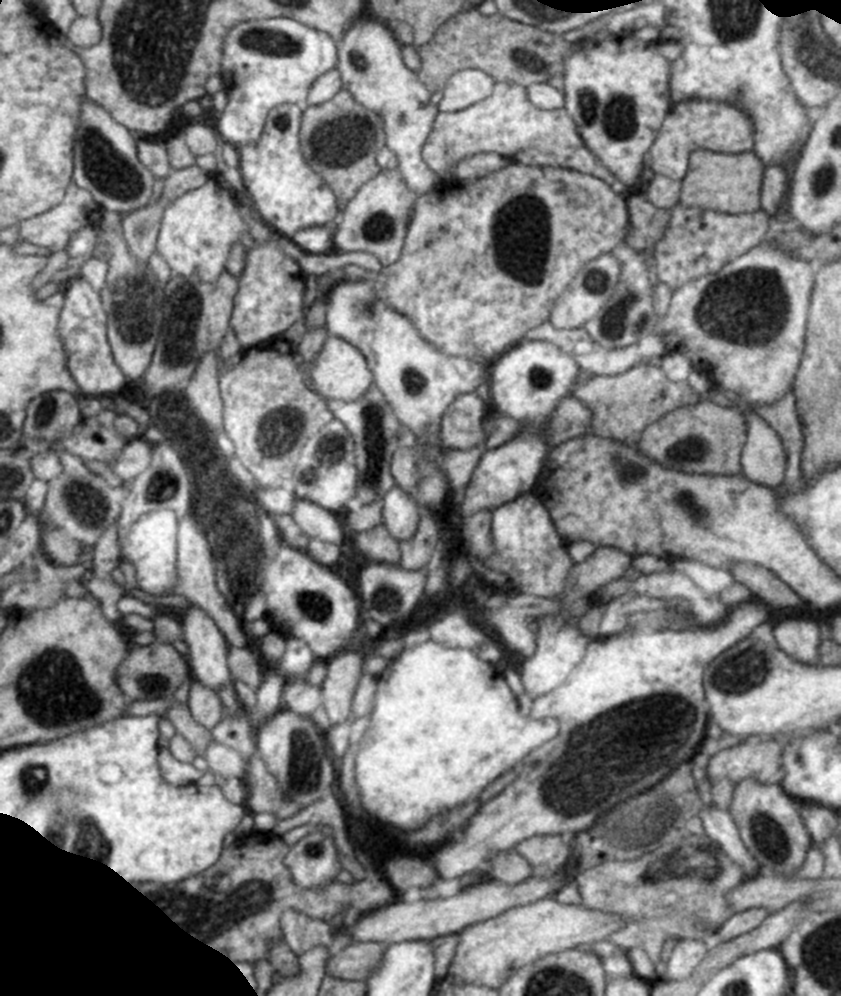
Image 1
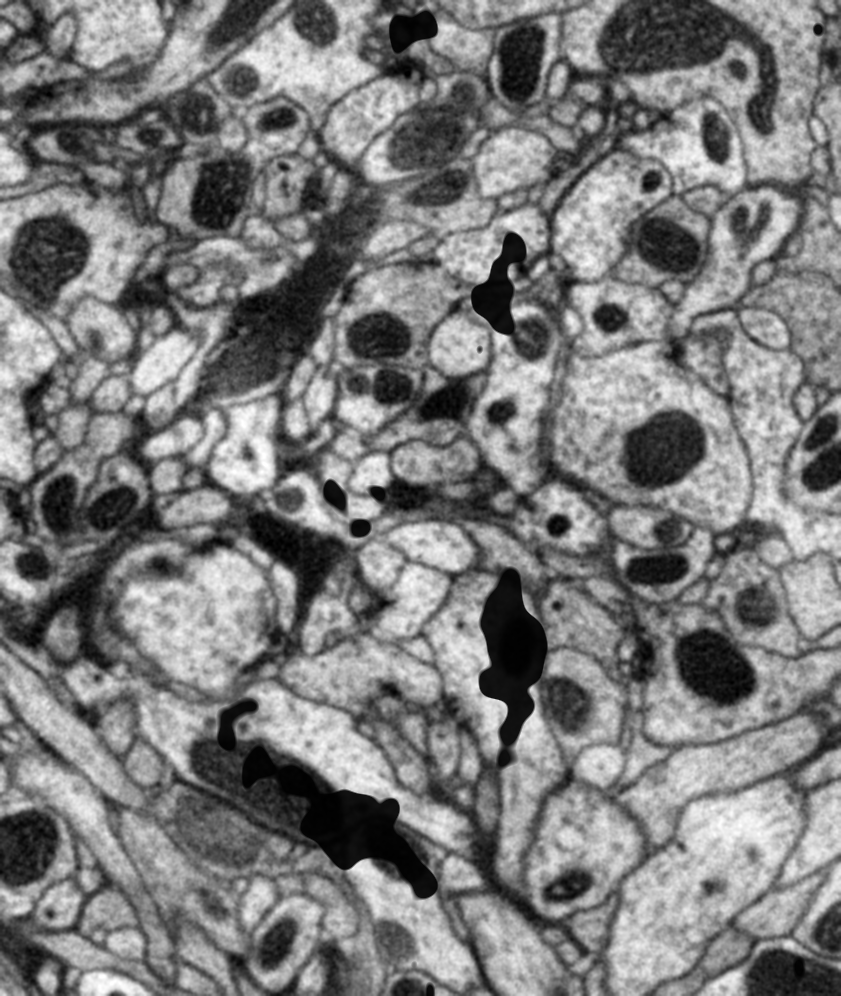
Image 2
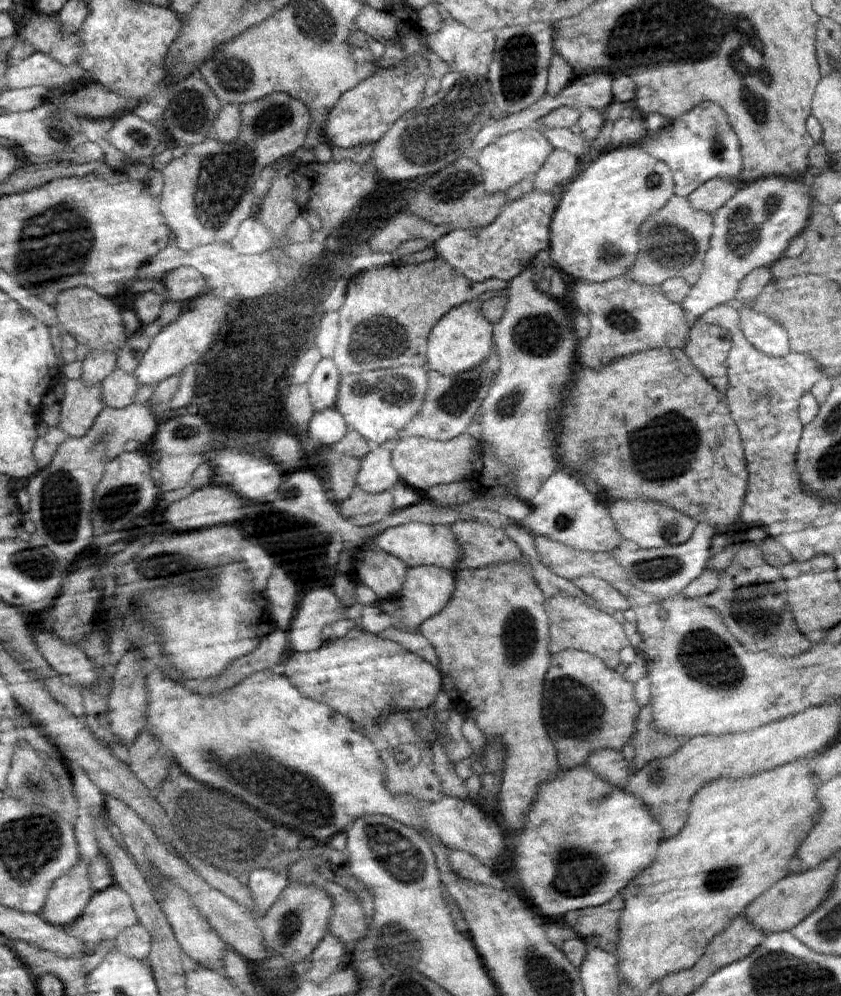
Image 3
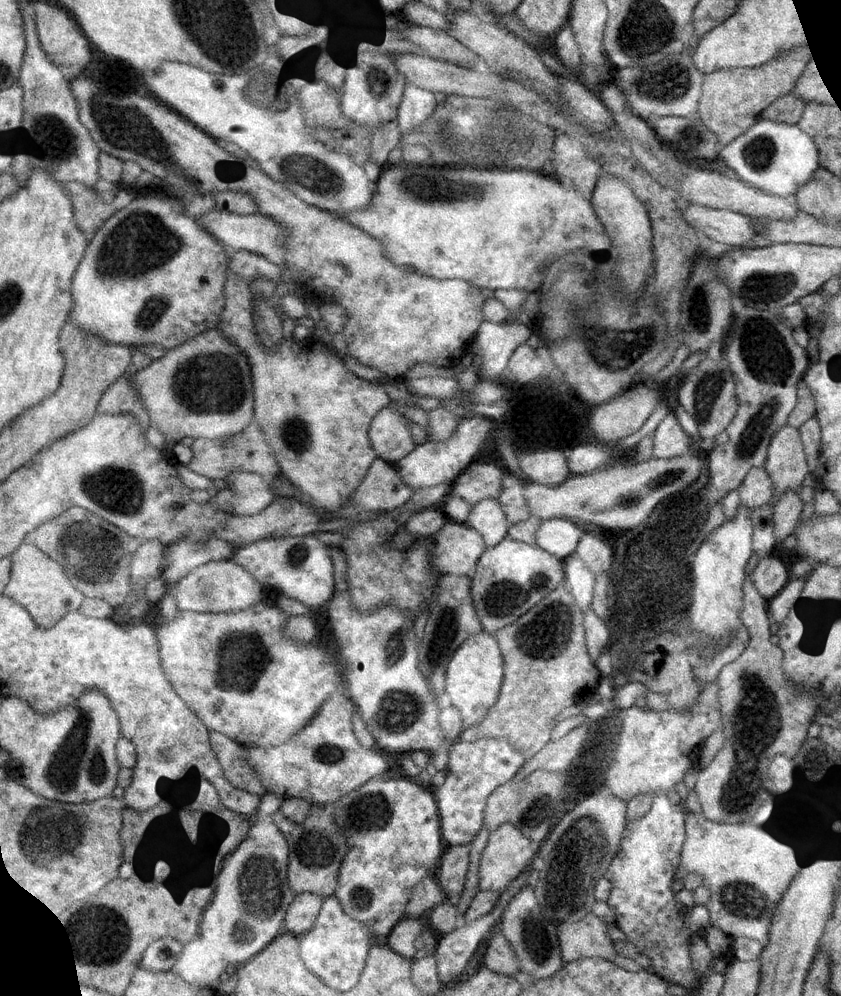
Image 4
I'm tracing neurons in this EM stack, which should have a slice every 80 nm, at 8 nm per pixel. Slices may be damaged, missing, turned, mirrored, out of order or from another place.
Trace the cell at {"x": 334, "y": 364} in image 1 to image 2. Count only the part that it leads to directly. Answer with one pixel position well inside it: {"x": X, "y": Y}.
{"x": 459, "y": 347}

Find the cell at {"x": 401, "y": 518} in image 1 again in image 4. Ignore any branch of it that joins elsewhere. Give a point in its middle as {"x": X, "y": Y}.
{"x": 487, "y": 518}

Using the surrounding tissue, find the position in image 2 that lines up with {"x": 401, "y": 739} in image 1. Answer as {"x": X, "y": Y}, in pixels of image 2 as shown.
{"x": 171, "y": 588}

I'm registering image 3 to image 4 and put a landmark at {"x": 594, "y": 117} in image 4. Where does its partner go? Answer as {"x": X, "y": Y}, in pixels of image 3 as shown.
{"x": 117, "y": 790}

